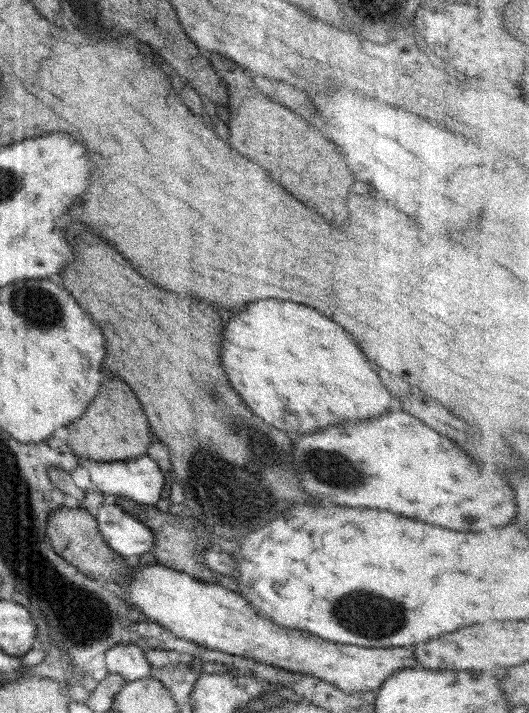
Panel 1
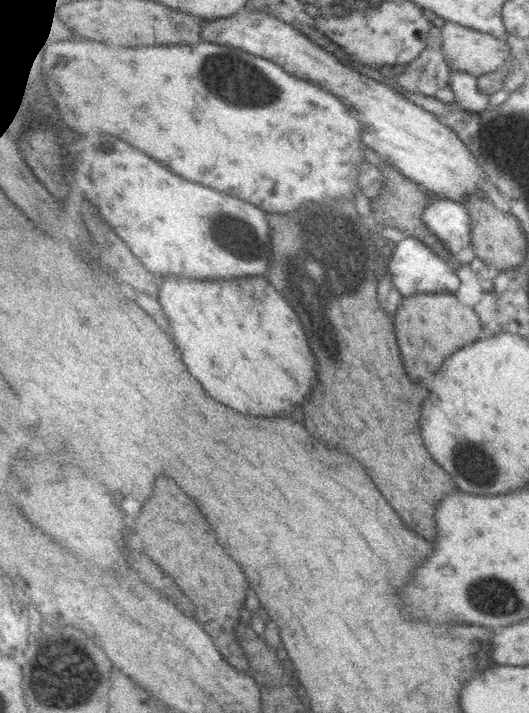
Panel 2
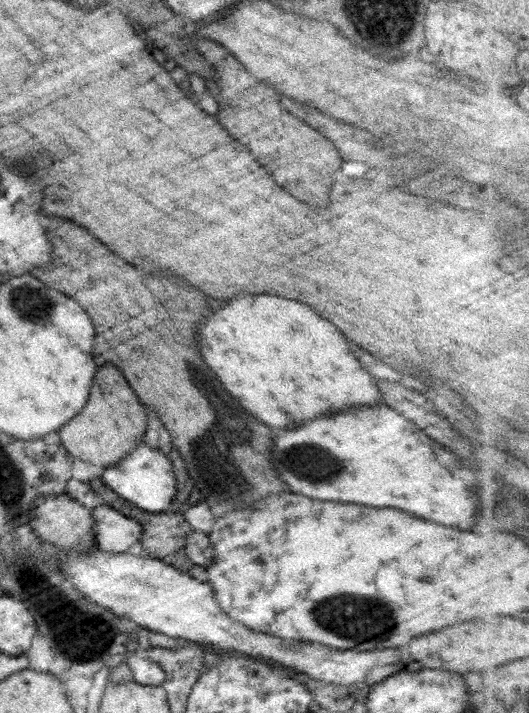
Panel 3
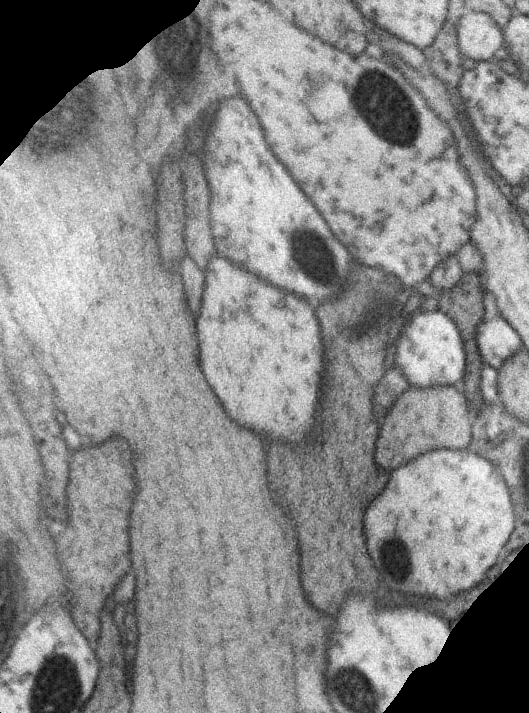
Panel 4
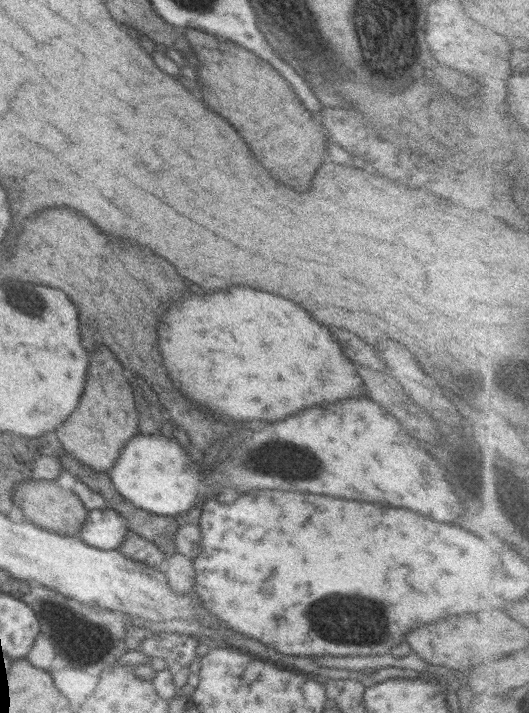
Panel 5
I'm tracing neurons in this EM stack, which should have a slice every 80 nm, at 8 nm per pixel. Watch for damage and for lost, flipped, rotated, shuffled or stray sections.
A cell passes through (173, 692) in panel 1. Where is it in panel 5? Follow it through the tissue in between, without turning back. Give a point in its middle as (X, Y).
(177, 650)

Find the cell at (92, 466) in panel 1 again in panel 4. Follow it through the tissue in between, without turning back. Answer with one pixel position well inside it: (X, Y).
(430, 354)

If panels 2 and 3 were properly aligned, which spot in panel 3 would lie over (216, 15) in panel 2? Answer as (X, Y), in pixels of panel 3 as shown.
(398, 674)

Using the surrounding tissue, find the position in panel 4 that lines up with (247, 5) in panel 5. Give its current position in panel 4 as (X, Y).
(32, 620)

